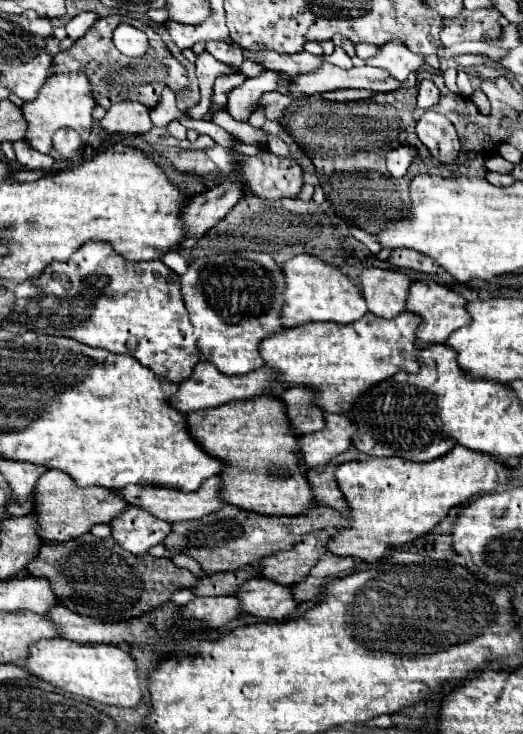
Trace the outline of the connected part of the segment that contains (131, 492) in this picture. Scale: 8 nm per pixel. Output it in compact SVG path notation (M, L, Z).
M212 476L212 478L206 478L196 492L188 492L188 494L182 490L172 490L172 488L162 488L162 486L126 486L126 488L120 488L116 492L120 498L124 498L126 504L140 506L142 510L150 512L152 516L172 524L172 522L202 518L204 514L212 514L212 510L220 510L220 506L224 502L218 496L218 488L220 488L220 478Z

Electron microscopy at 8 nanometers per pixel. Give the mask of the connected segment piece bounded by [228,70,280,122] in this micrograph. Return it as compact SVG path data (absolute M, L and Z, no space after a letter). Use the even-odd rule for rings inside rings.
M270 70L268 72L262 72L258 76L248 78L242 86L238 86L238 88L234 88L230 92L230 96L228 96L228 112L236 120L246 122L250 118L252 108L258 102L258 98L264 92L278 90L278 82L280 82L280 74L272 74Z

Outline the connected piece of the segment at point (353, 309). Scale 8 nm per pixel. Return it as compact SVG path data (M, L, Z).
M300 254L282 264L284 274L284 304L282 304L282 328L294 328L306 322L336 322L350 324L362 318L368 308L360 290L340 274L336 266L326 264L318 256Z

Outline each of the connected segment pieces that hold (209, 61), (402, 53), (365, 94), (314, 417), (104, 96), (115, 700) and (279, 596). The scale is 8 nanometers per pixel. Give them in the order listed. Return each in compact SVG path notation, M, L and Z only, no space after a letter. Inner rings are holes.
M202 52L196 60L196 76L198 76L198 82L200 82L200 94L201 100L198 105L193 106L187 110L188 115L198 120L203 117L210 104L212 104L212 90L214 90L214 80L224 74L224 72L230 72L228 66L224 66L222 62L218 62L214 56L210 56L208 52Z
M388 42L388 46L382 46L372 58L366 60L366 64L374 68L382 68L398 82L404 82L410 72L418 72L424 66L424 60L420 54L412 54L410 50L404 50L400 42Z
M338 90L338 92L328 92L322 94L328 100L338 100L338 102L352 102L352 100L360 100L360 98L370 98L374 92L372 90Z
M304 386L288 388L278 396L278 400L282 400L286 408L294 436L302 436L304 432L318 432L324 428L324 412L312 406L312 390L304 390Z
M118 14L104 16L104 18L96 20L94 26L80 40L76 40L70 50L58 52L52 58L52 74L60 74L60 72L82 72L82 74L86 74L86 78L90 80L90 86L92 86L94 100L102 108L110 108L110 104L116 104L120 100L136 100L136 102L140 102L148 108L154 108L160 102L160 92L166 86L170 86L174 92L180 92L184 88L184 84L188 82L186 70L180 64L176 64L176 70L166 72L166 76L160 78L160 68L174 68L174 62L178 62L178 60L168 52L168 48L158 38L158 34L148 36L150 48L142 58L128 58L128 56L120 54L116 50L114 42L112 42L112 32L120 22L122 22L122 16L118 16ZM122 62L140 62L140 66L138 68L136 66L126 66L126 72L122 76ZM142 62L164 62L164 66L158 66L158 76L154 76L156 78L154 82L142 84L142 74L146 74Z
M64 638L40 640L28 648L28 656L24 660L18 660L16 666L28 670L32 676L52 684L54 688L69 692L87 702L134 708L140 704L142 698L134 658L126 650L112 644L82 644Z
M250 578L234 596L240 600L240 612L260 616L264 620L284 620L294 614L296 602L292 600L290 586L280 586L264 578Z

